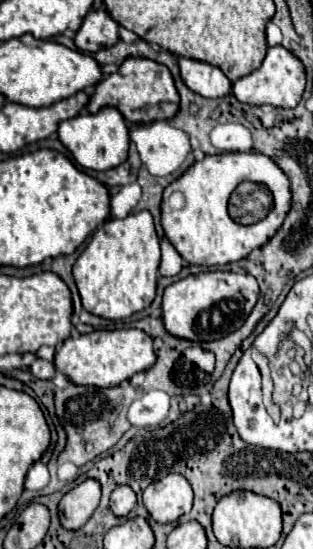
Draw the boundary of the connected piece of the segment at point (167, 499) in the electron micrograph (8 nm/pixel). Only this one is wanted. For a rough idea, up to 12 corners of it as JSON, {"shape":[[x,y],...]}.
{"shape":[[180,473],[150,483],[144,507],[156,523],[192,509],[192,487]]}

